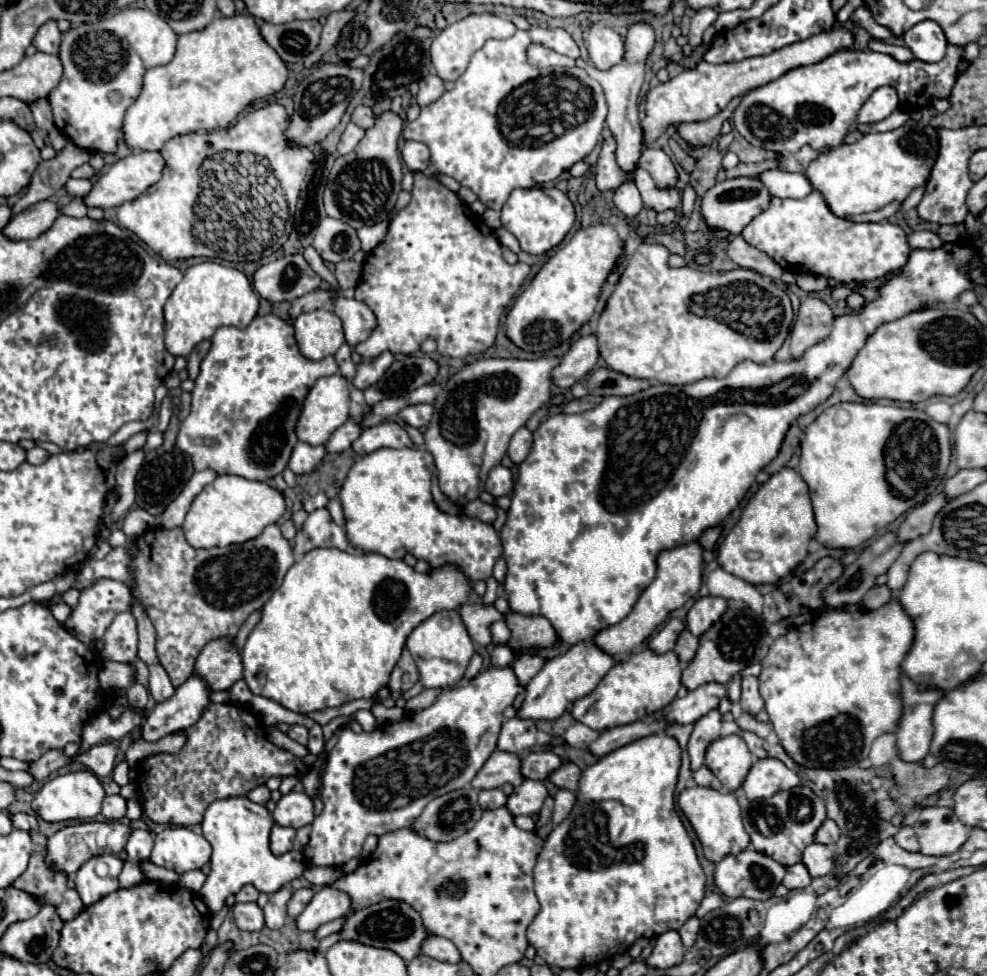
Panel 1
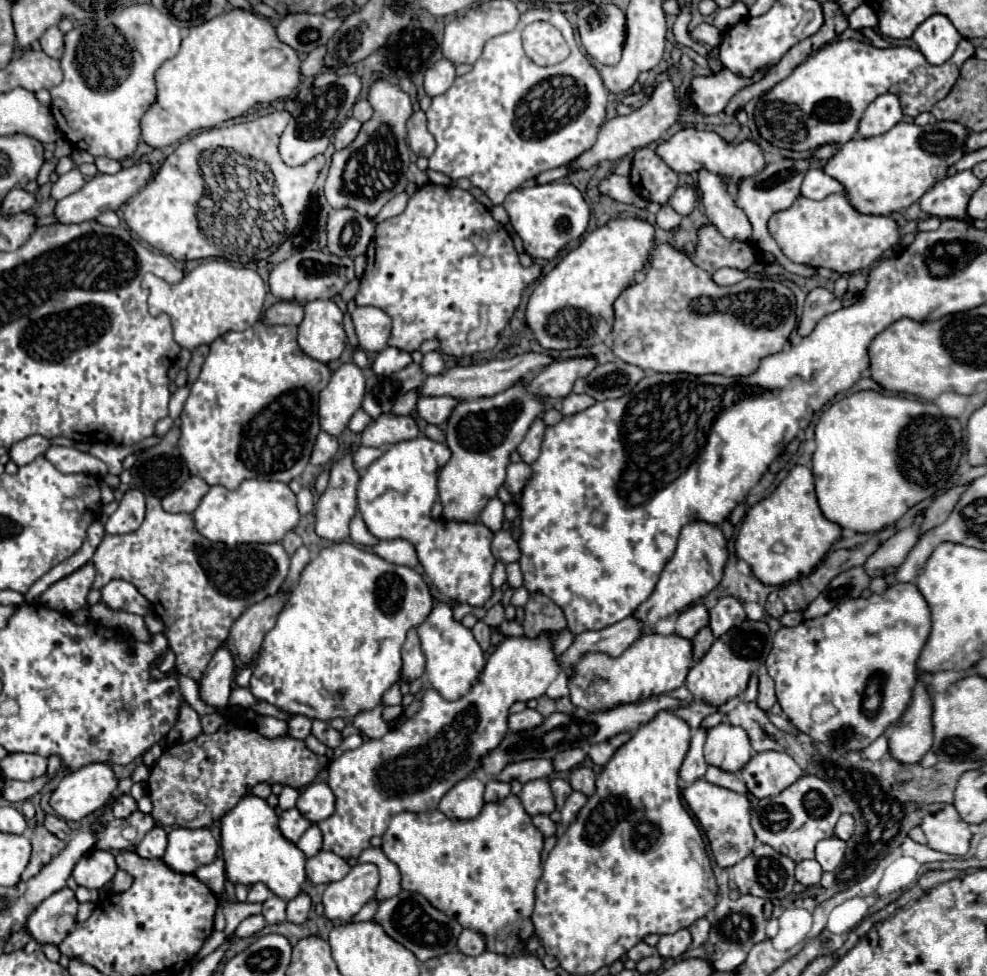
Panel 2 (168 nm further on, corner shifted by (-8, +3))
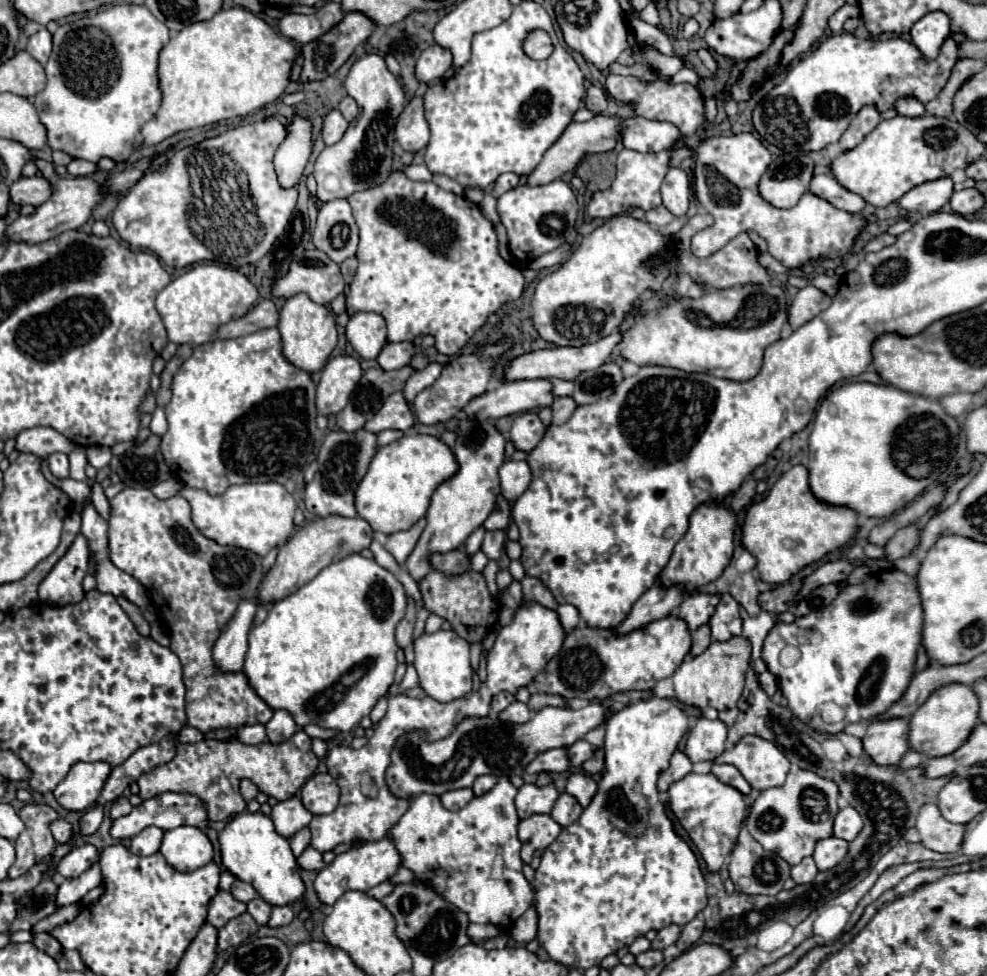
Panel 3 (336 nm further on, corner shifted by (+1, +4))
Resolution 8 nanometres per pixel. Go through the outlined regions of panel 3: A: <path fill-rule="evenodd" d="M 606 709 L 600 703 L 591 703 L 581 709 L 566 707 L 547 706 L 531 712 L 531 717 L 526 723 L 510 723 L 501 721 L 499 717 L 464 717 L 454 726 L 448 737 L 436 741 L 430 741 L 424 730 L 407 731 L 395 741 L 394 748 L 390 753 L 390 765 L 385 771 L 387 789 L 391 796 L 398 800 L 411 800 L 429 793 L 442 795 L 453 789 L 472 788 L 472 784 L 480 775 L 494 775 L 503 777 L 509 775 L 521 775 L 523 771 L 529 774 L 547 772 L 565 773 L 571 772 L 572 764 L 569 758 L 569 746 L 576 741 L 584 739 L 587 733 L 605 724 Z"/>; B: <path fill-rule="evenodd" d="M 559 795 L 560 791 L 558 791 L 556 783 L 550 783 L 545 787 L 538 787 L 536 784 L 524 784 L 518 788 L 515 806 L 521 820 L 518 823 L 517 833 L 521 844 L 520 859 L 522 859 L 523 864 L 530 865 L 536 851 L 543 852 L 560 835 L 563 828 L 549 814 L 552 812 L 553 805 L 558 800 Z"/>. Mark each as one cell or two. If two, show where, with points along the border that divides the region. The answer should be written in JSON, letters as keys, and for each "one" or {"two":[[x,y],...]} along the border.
{"A":{"two":[[568,746],[554,747],[539,753],[524,768],[525,770]]},"B":{"two":[[549,814],[534,814],[521,820]]}}

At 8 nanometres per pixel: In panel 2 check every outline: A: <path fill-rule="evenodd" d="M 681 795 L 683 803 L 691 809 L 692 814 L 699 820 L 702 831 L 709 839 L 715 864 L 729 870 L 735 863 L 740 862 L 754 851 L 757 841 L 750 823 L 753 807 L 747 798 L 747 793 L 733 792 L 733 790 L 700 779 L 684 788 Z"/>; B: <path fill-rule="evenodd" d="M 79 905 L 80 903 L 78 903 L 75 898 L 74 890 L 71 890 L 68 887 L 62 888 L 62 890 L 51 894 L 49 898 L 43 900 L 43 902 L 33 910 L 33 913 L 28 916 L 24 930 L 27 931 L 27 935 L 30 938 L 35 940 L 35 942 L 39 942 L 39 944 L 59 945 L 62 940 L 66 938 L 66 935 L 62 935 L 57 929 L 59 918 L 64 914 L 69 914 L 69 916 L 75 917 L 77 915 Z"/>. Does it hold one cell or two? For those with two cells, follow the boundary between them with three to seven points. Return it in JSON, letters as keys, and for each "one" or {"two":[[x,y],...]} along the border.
{"A":"one","B":"one"}

